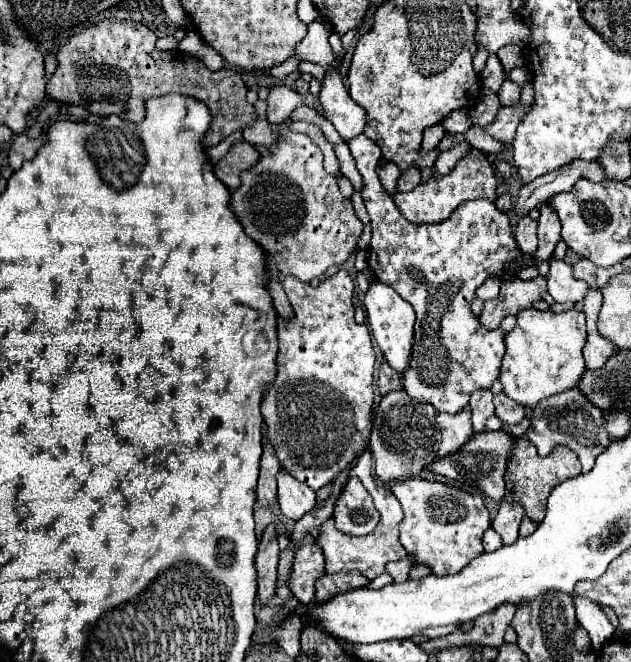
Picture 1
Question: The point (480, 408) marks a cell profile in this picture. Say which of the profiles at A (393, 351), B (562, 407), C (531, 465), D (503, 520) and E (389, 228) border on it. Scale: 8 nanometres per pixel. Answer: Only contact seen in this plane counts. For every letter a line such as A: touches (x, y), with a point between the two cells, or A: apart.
A: apart
B: apart
C: apart
D: apart
E: touches (476, 391)

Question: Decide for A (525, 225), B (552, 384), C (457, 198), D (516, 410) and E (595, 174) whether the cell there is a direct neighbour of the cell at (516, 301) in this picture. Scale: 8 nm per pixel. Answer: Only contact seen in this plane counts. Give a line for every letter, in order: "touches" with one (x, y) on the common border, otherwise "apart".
A: apart
B: touches (524, 309)
C: apart
D: apart
E: apart

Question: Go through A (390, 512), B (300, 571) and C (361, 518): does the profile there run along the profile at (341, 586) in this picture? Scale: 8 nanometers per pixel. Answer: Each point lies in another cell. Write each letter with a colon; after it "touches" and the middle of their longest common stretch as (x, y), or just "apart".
A: touches (349, 572)
B: touches (314, 586)
C: apart

